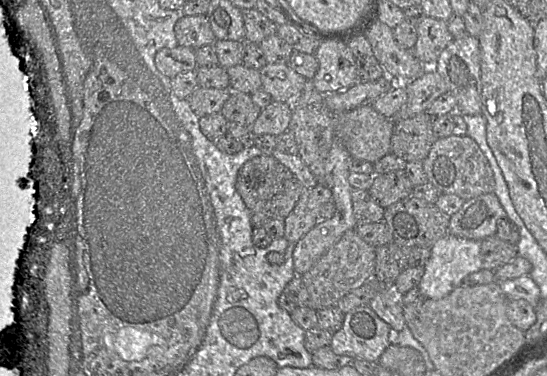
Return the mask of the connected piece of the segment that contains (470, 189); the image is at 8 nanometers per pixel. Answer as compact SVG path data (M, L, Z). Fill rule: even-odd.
M452 134L437 139L422 164L428 182L431 182L440 194L454 194L467 201L494 192L495 180L491 166L476 141L468 135Z

